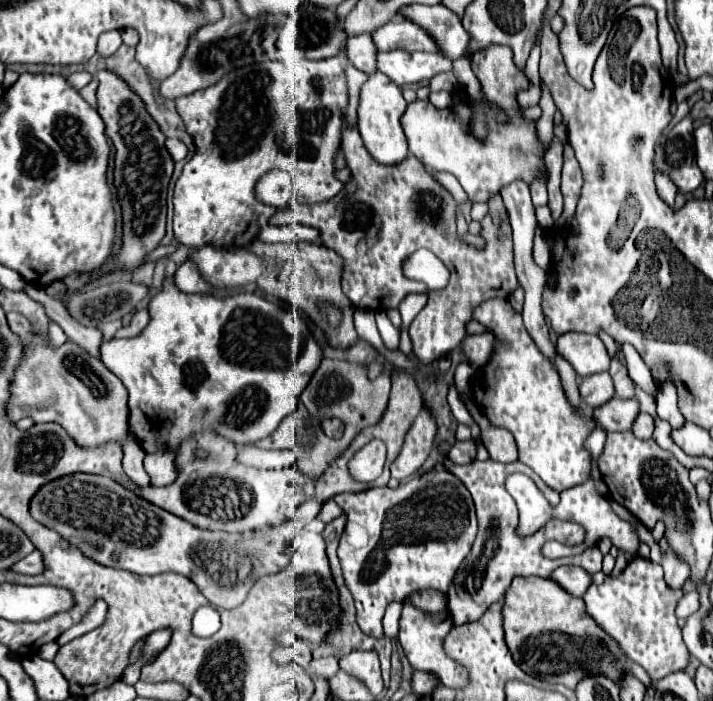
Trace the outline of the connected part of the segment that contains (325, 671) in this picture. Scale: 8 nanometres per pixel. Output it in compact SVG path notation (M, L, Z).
M326 657L322 661L314 661L308 667L308 675L312 679L320 677L320 679L330 679L334 673L338 671L338 659L336 657Z

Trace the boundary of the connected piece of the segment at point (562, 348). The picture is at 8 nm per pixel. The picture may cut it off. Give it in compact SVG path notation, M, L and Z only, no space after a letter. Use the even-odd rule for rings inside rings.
M570 331L558 337L556 347L572 363L578 377L610 369L610 355L598 335Z

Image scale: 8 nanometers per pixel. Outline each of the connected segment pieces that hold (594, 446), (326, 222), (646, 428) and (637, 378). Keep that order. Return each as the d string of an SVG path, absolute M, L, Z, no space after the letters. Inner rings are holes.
M596 427L596 429L592 431L592 435L588 437L588 441L586 441L586 449L590 449L590 453L594 453L594 465L596 465L598 455L602 453L604 439L606 439L606 431L604 431L604 429L600 429L600 427Z
M352 101L342 131L342 149L354 179L346 183L346 193L330 201L330 205L290 205L290 209L280 209L270 223L302 223L318 227L322 231L322 245L344 257L342 289L354 307L386 311L398 307L408 293L426 293L430 299L436 299L438 303L430 301L434 305L430 307L430 315L420 315L416 325L410 325L414 355L422 363L430 363L442 353L456 349L466 339L466 325L472 321L472 313L482 301L507 299L518 287L510 223L504 221L500 226L494 225L488 215L482 221L482 237L486 239L484 250L478 251L471 246L468 249L456 233L458 205L450 191L444 189L411 154L397 165L378 163L364 149L358 131L358 103ZM422 247L430 249L450 269L450 283L442 291L430 291L424 283L410 281L402 275L402 261Z
M640 413L640 415L638 415L638 421L634 421L632 429L638 429L638 433L634 433L636 437L650 439L652 433L654 433L654 417L648 415L648 413Z
M622 345L620 349L622 349L624 357L626 357L626 365L628 365L628 373L630 373L632 381L634 381L642 391L654 395L656 385L654 385L654 379L652 379L652 375L650 375L650 369L648 369L648 365L642 361L640 353L638 353L636 349L632 349L632 345Z

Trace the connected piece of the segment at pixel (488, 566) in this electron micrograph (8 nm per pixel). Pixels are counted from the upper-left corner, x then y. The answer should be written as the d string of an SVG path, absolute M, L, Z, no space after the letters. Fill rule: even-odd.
M446 459L444 465L450 473L460 477L460 481L468 487L468 491L472 493L474 505L476 505L476 515L478 515L478 535L476 535L476 541L472 545L472 551L462 561L462 565L460 565L456 577L454 577L454 583L446 593L448 611L452 613L456 625L476 621L478 617L484 615L484 611L492 603L502 601L506 589L510 587L510 581L516 575L548 577L560 565L580 565L580 567L586 567L590 573L596 573L596 571L602 569L602 557L604 555L600 553L598 545L590 545L584 553L574 555L574 557L564 557L564 559L548 559L540 553L544 543L552 541L552 539L566 543L566 545L580 543L582 541L582 527L578 527L574 523L550 521L544 529L540 529L538 533L534 533L526 541L514 537L514 529L518 525L518 509L516 509L512 495L504 487L504 479L506 479L508 473L514 473L514 471L526 473L534 479L534 471L530 467L522 465L520 461L504 465L504 463L498 463L494 459L486 459L486 461L476 459L468 465L454 465L450 459Z

